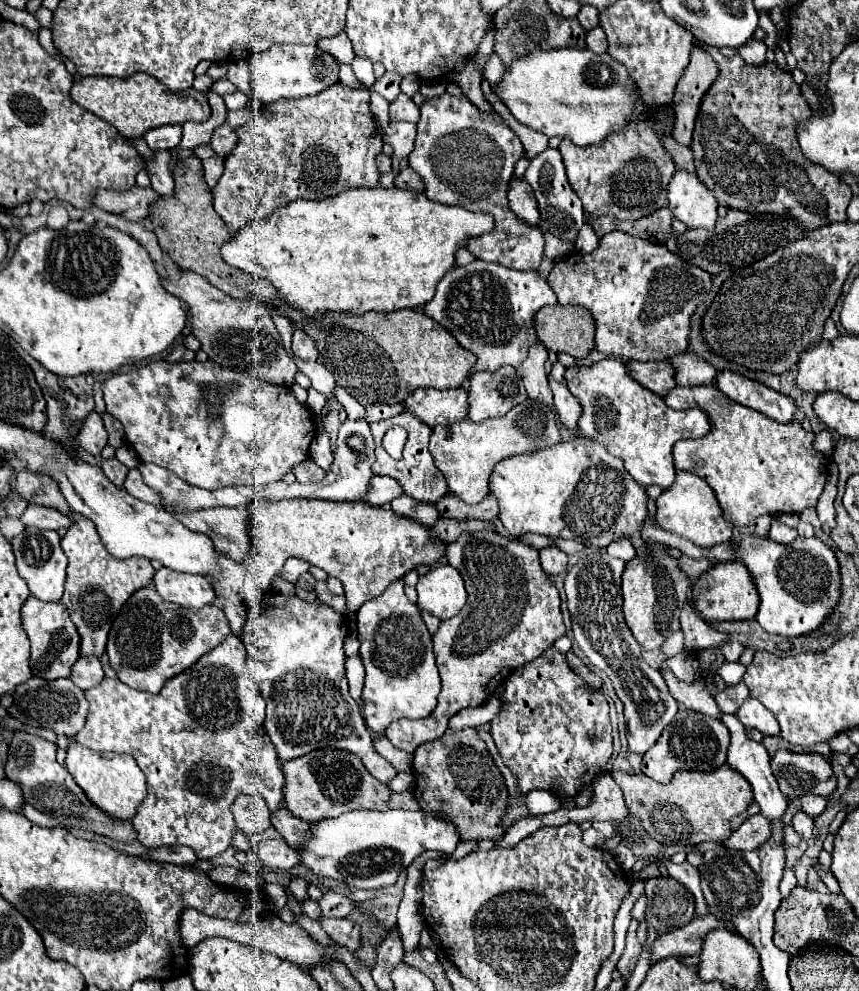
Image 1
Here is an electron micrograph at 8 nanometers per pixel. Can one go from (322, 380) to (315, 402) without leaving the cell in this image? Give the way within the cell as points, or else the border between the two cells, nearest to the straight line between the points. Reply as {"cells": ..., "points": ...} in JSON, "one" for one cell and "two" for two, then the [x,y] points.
{"cells":"two","points":[[312,387],[315,388],[317,392],[320,392],[321,394],[324,394],[327,397],[327,403]]}

